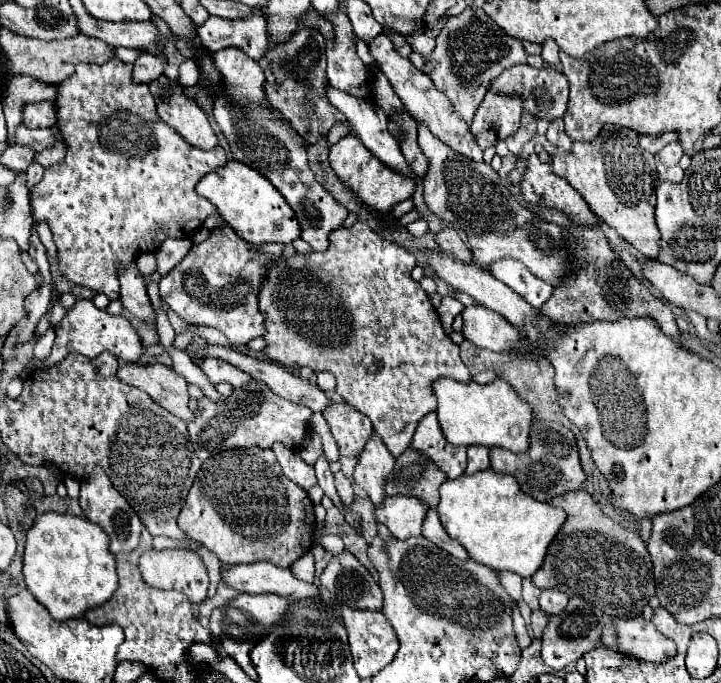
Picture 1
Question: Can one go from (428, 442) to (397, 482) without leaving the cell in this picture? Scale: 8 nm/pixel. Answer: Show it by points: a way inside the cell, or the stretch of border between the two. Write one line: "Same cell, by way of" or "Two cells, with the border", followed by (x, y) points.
Two cells, with the border (411, 448), (418, 450), (418, 453), (422, 453), (423, 456), (429, 457), (430, 461), (433, 461), (434, 465), (437, 465), (438, 469), (442, 470)

